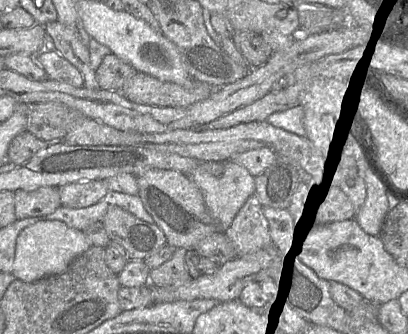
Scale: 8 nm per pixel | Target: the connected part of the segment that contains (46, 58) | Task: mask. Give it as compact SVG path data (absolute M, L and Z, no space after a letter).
M48 47L36 55L38 63L51 80L66 82L75 87L86 86L82 72L67 58Z

